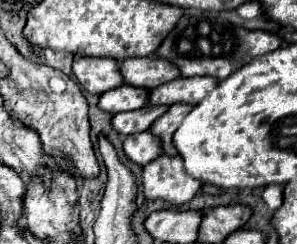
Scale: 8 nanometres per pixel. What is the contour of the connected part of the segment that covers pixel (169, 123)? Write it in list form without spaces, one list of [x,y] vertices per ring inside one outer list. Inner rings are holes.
[[[176,103],[176,105],[170,107],[168,113],[164,113],[164,117],[160,117],[160,119],[156,121],[156,125],[152,125],[150,131],[162,139],[162,143],[164,143],[164,153],[166,153],[166,155],[178,155],[178,149],[176,149],[174,143],[172,143],[172,135],[174,135],[174,131],[178,129],[178,125],[182,123],[182,119],[184,119],[192,109],[194,109],[194,107],[188,105],[188,103]]]

